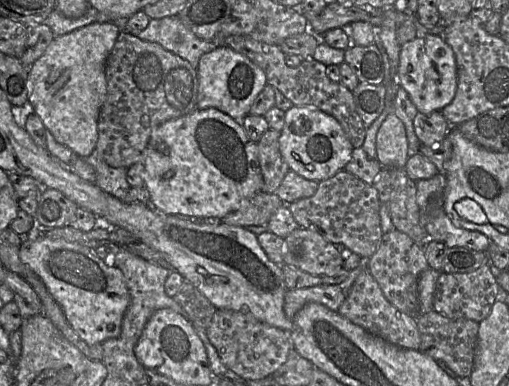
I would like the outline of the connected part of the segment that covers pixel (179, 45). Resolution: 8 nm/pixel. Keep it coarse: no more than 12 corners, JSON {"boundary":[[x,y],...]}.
{"boundary":[[178,16],[150,19],[142,31],[121,31],[155,42],[188,61],[200,57],[224,38],[205,41]]}

